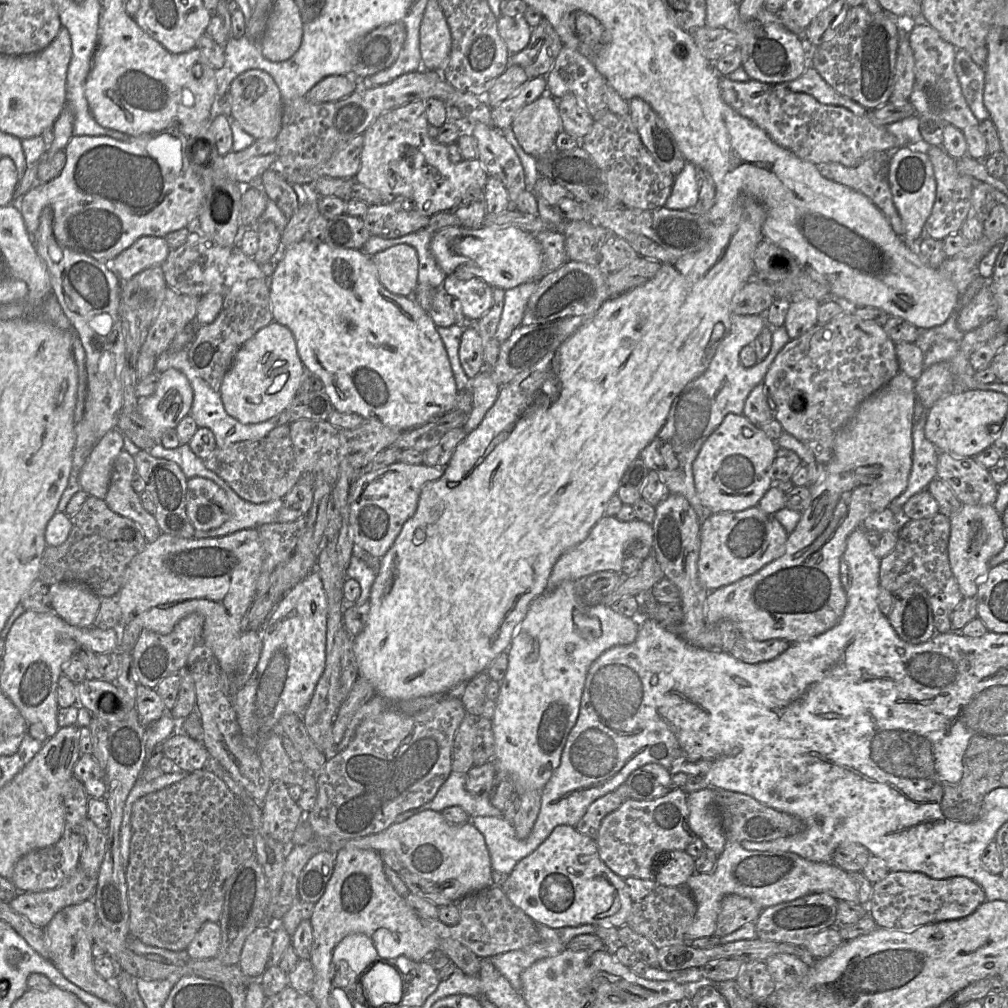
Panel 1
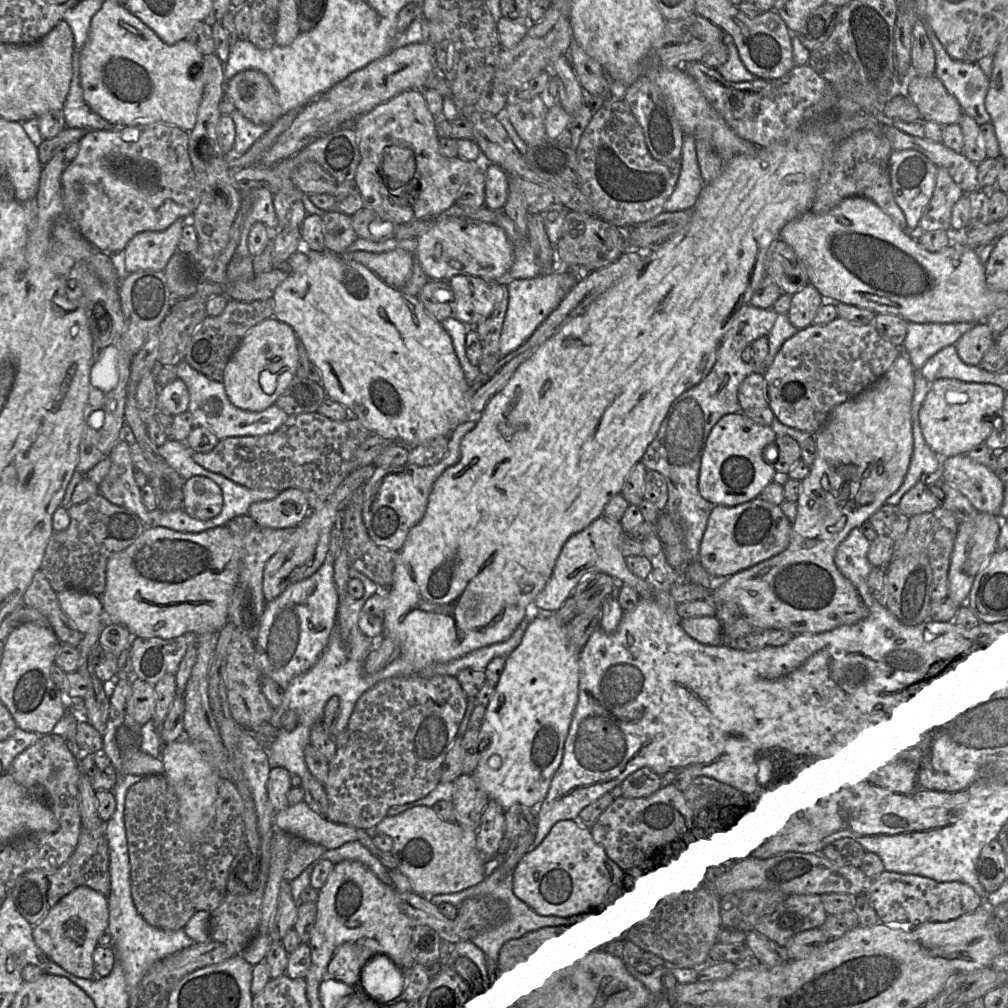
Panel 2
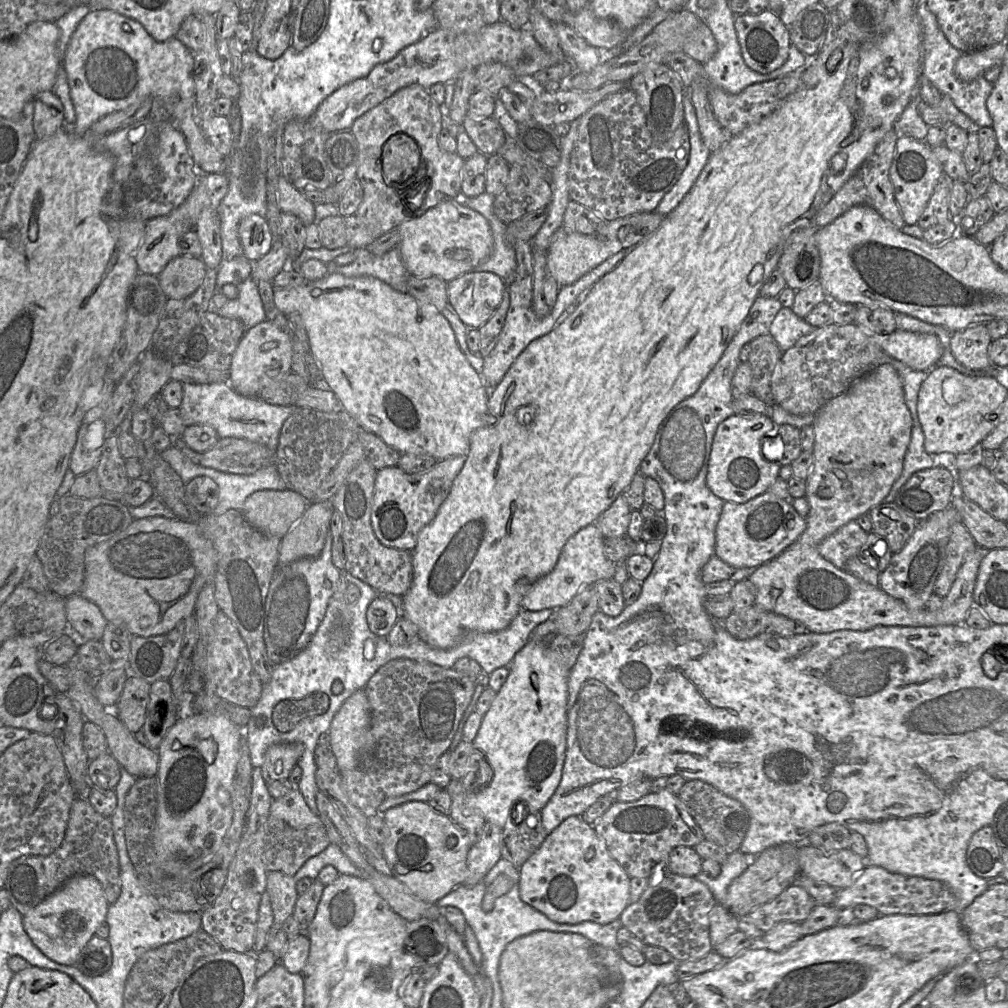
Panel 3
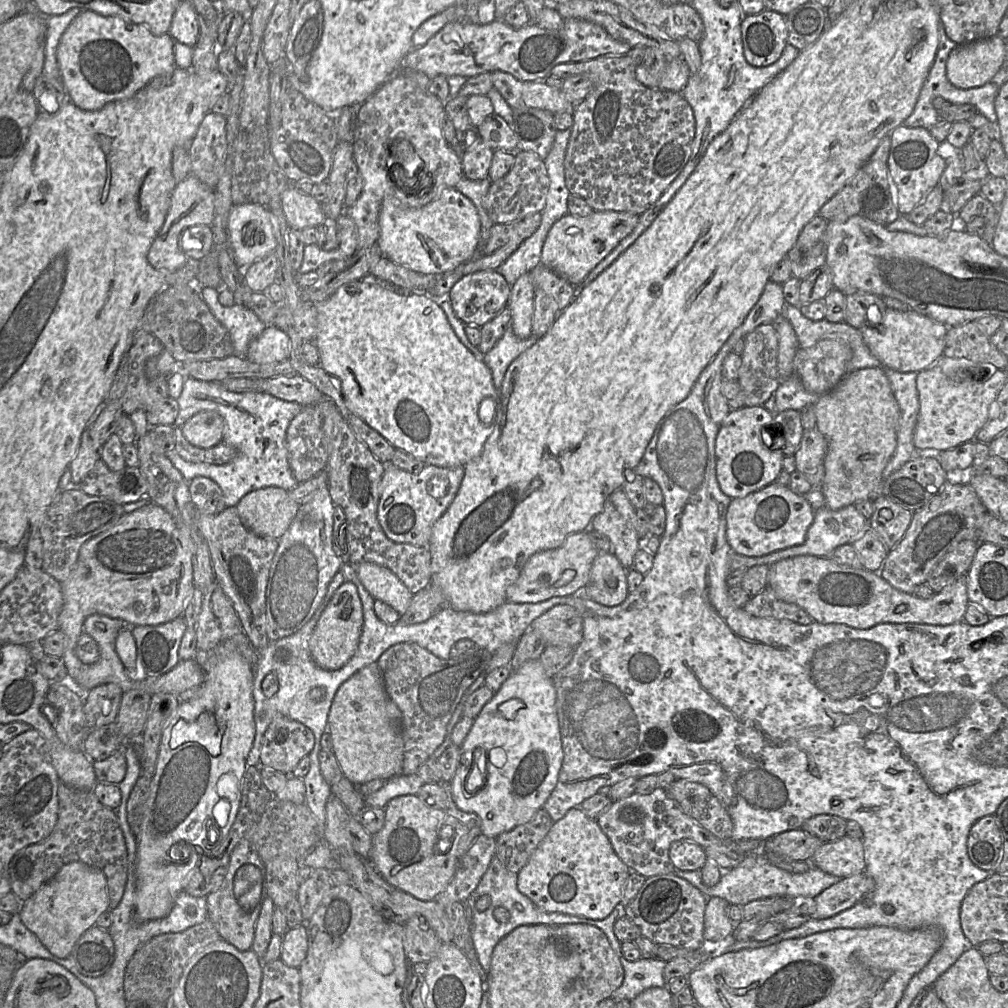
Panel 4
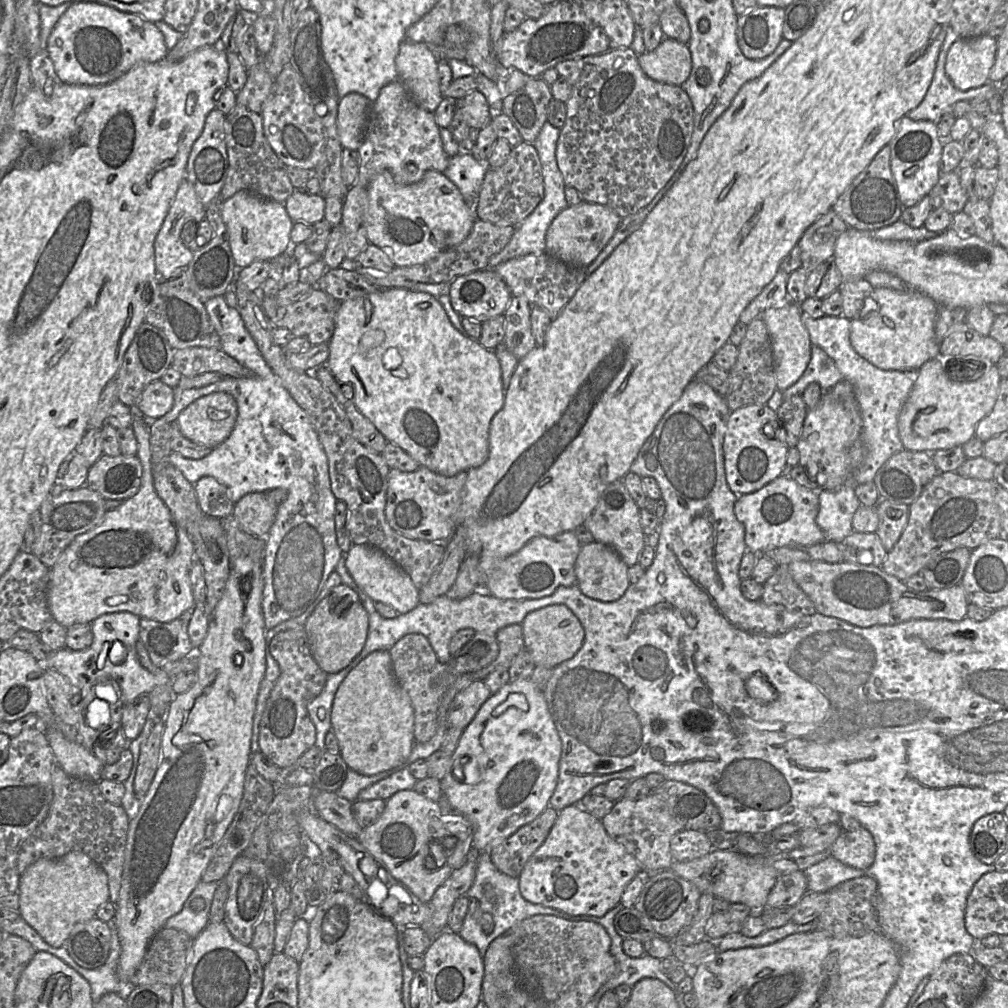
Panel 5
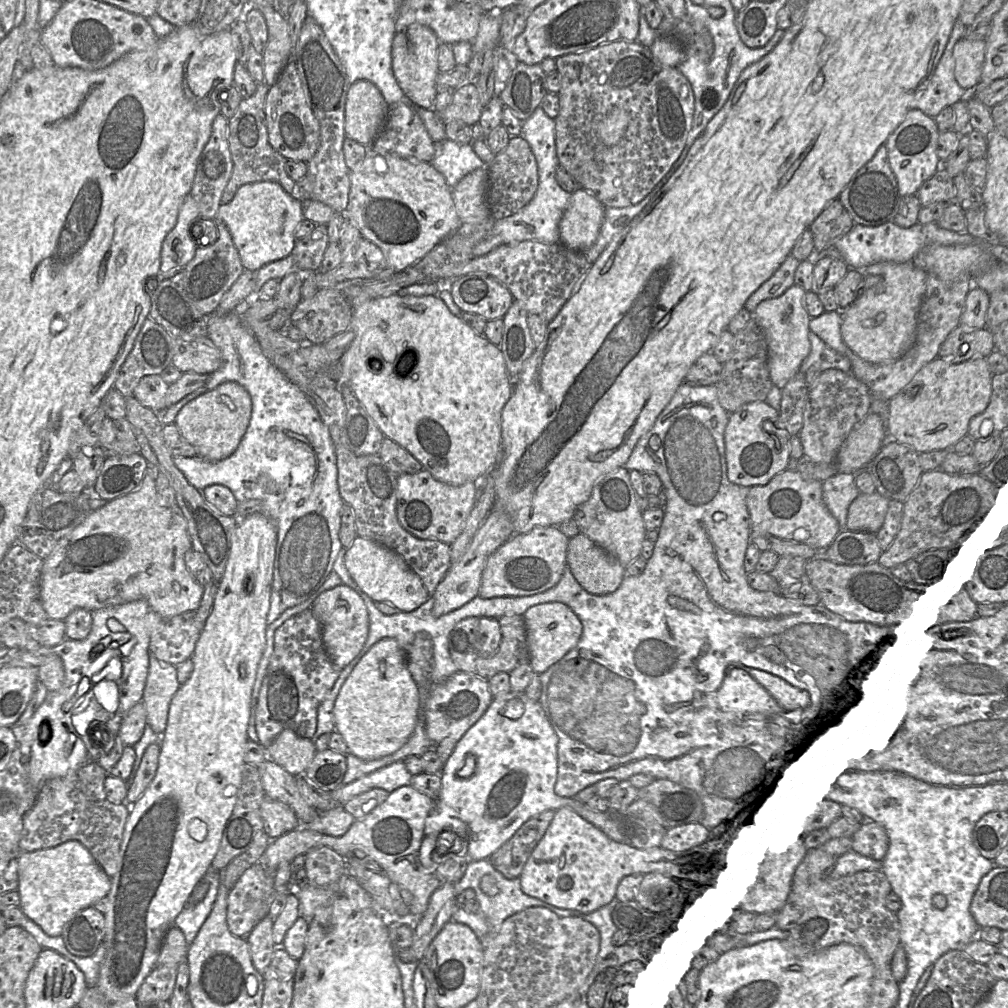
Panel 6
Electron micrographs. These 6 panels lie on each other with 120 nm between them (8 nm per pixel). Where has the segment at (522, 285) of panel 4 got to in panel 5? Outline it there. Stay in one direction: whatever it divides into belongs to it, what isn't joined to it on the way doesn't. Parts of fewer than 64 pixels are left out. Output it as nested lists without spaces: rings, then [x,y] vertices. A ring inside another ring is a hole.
[[[512,296],[503,314],[505,336],[502,345],[518,359],[537,346],[531,328],[531,309],[531,304],[525,298]]]

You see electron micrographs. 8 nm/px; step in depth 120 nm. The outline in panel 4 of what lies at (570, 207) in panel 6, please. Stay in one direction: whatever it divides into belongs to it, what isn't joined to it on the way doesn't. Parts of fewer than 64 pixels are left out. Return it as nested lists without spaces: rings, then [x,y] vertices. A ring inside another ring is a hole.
[[[593,211],[586,217],[567,213],[551,227],[541,255],[541,264],[579,286],[601,262],[635,228],[639,215],[629,212]]]

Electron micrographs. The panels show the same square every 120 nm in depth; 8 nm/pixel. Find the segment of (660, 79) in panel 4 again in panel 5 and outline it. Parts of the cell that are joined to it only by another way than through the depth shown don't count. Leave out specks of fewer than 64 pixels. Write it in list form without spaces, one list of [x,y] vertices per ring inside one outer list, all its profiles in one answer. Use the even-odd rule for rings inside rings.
[[[667,37],[655,50],[639,55],[638,62],[649,78],[676,86],[687,80],[692,68],[688,44]]]

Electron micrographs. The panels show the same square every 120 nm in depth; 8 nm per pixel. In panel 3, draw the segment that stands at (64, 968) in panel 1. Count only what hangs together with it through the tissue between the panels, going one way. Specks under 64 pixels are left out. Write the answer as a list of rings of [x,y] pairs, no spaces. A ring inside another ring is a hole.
[[[76,875],[27,913],[23,917],[23,928],[33,944],[50,960],[62,965],[74,966],[82,949],[106,921],[108,907],[100,882],[92,875]]]

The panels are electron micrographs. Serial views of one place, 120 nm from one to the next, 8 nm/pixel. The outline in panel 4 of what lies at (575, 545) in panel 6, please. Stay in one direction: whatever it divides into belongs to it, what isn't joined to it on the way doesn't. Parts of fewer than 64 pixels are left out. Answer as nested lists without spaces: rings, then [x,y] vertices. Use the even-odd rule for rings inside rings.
[[[599,552],[582,594],[604,606],[617,606],[628,596],[627,569],[613,552]]]

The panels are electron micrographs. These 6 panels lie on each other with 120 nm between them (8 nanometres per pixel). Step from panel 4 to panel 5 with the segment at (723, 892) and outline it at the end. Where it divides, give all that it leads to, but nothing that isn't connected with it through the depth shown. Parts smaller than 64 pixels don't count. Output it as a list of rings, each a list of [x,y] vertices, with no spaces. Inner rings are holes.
[[[829,856],[821,862],[804,870],[808,892],[828,892],[835,886],[866,875],[866,870],[847,866]]]

